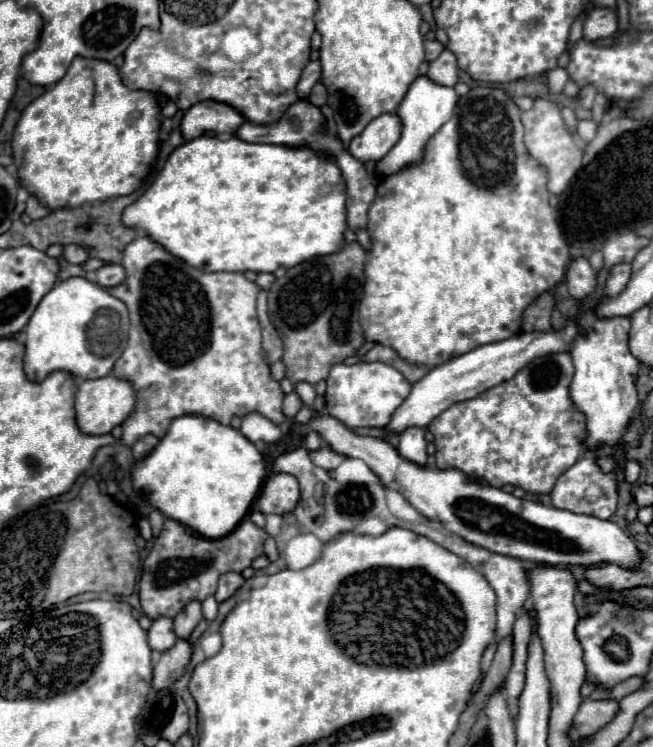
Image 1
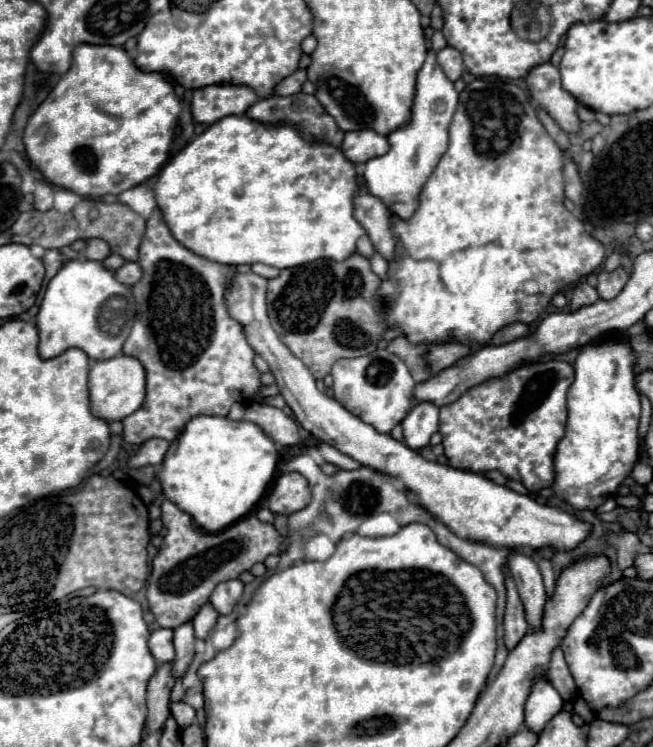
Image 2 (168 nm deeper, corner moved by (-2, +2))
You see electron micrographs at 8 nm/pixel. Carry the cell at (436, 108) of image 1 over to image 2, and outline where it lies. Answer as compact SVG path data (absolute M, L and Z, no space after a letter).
M429 50L427 60L417 76L417 92L411 108L411 122L387 136L389 152L377 158L371 158L363 166L363 178L367 190L379 198L395 218L409 220L419 204L419 194L427 178L431 176L433 168L437 166L439 158L447 150L449 140L449 124L457 108L459 94L453 88L453 82L447 80L443 70L435 60L437 52Z

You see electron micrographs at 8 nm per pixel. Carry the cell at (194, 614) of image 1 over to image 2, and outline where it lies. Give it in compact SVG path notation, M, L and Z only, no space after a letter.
M187 622L175 630L175 660L171 668L173 678L183 678L187 674L187 668L193 660L193 644L195 644L195 634L193 634L193 624Z

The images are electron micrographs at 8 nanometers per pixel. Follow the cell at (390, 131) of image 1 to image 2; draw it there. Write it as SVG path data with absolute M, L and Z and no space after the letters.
M369 128L357 130L357 132L347 132L341 142L341 152L353 164L365 164L371 158L383 156L387 152L387 148L389 148L387 138Z

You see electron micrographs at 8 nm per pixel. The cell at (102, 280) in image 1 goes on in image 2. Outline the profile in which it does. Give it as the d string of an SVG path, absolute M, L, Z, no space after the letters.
M125 262L119 270L115 270L115 276L117 276L117 280L121 280L123 284L133 286L133 284L137 284L137 282L141 280L143 270L139 268L137 262Z

